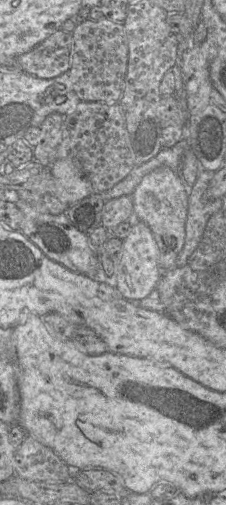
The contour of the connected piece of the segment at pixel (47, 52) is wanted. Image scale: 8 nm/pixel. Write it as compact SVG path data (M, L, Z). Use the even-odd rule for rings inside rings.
M60 29L16 60L25 73L52 79L70 70L72 57L72 33Z

